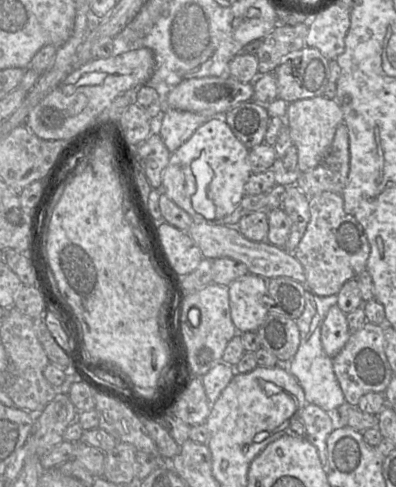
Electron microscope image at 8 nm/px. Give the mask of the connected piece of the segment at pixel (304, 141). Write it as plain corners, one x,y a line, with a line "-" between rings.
319,96
289,103
284,120
290,131
293,145
297,148
297,171
305,172
318,166
328,154
336,130
343,123
343,113
337,100

